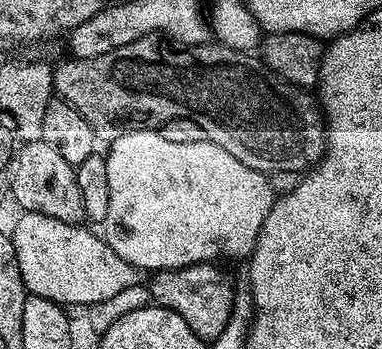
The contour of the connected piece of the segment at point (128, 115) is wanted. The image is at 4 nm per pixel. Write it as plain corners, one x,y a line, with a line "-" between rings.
153,33
145,35
140,39
134,39
132,44
125,44
125,46
116,48
107,54
98,55
94,59
71,57
67,61
60,64
57,63
54,66
54,93
61,101
68,103
72,108
76,108
80,112
80,116
84,116
84,120
88,120
88,124
94,129
95,139
102,140
102,138
106,138
105,140
113,140
123,133
124,128
133,126
138,128
157,128
173,118
187,118
188,120
196,120
196,124
200,124
200,128
204,128
207,139
214,142
220,148
224,148
224,152
229,152
230,155
236,156
236,160
240,160
240,164
248,164
248,168
256,168
263,172
283,170
284,172
301,175
303,172
317,166
326,152
328,131
319,99
309,89
294,86
288,80
273,74
264,65
261,57
255,56
253,53
244,50
233,50
227,46
219,46
217,44
179,45
165,36

